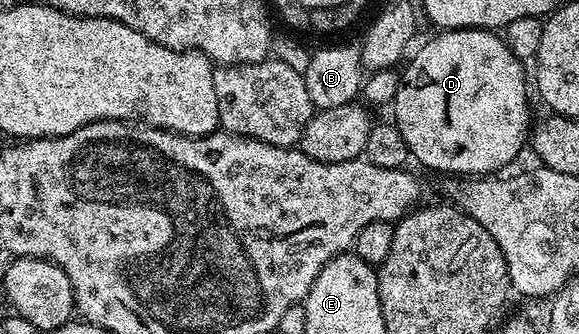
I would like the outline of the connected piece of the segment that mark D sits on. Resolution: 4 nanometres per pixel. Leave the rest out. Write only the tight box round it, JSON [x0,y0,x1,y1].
[392,28,532,178]

